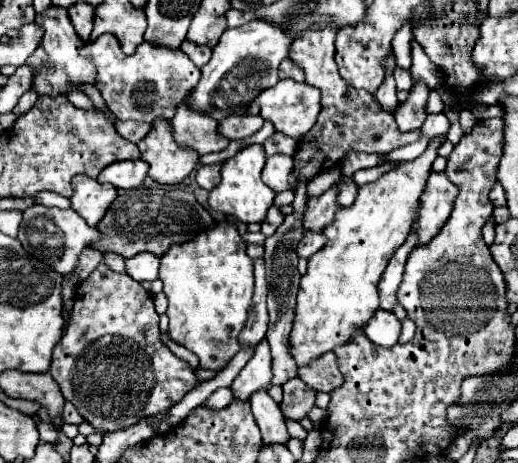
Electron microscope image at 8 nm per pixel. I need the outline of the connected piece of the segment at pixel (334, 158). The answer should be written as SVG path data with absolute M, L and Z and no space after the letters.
M327 25L327 27L313 27L301 33L299 39L293 41L291 47L291 59L303 67L305 71L305 83L321 89L321 113L317 117L317 123L313 129L301 139L297 145L297 151L293 155L295 167L293 175L289 179L291 189L297 179L313 179L317 173L337 165L341 157L349 151L365 151L365 153L391 153L393 149L399 149L407 143L415 143L421 139L421 131L407 131L401 133L393 113L385 113L377 107L377 101L371 93L363 91L357 93L355 87L351 87L337 71L335 65L335 37L339 27Z

